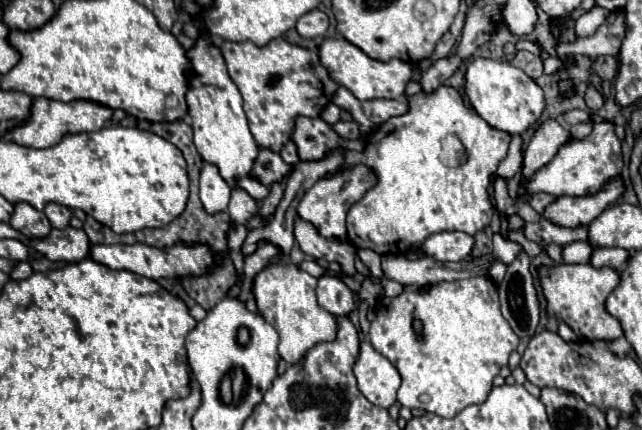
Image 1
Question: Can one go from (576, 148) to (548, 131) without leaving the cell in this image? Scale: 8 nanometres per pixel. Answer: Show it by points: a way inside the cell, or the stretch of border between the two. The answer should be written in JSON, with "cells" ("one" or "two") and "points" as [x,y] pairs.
{"cells":"two","points":[[523,180],[530,179],[538,169],[543,168],[544,165],[552,161],[560,147],[571,138]]}

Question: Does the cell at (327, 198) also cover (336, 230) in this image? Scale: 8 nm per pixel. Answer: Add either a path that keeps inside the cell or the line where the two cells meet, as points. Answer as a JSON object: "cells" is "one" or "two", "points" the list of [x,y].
{"cells":"one","points":[[332,218]]}

